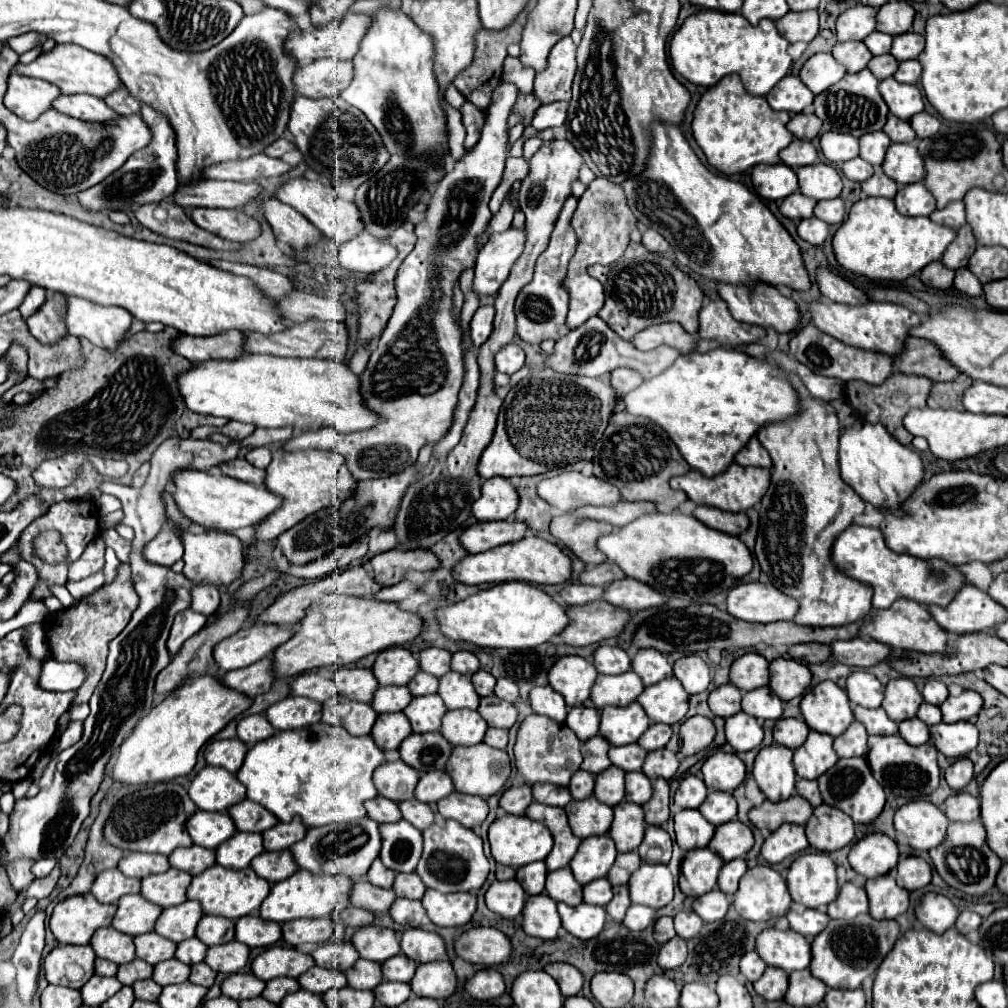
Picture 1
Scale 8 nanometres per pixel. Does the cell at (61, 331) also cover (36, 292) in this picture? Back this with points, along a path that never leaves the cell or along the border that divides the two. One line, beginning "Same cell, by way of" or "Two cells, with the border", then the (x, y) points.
Two cells, with the border (26, 320), (31, 315), (34, 315), (39, 310), (39, 307), (43, 306), (43, 303), (46, 301), (46, 298), (50, 294)

